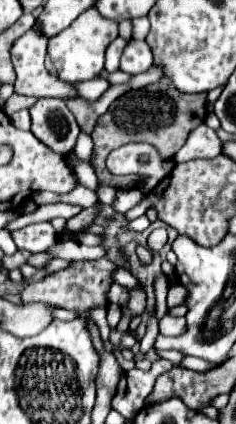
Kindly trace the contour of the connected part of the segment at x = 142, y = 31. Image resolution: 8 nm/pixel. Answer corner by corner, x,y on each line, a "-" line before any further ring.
144,17
144,19
140,19
140,21
132,21
134,23
134,39
136,41
144,41
146,39
146,35
148,35
148,31
150,31
150,23
148,23
148,19

